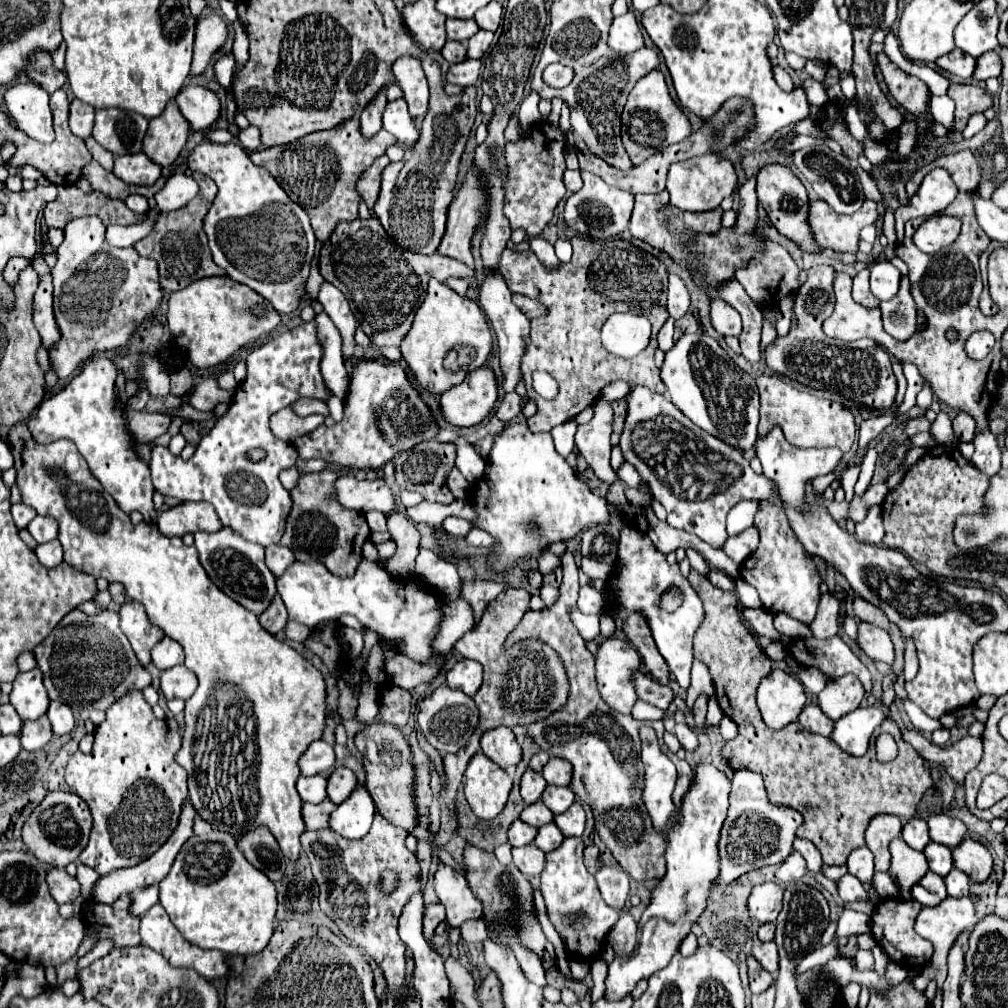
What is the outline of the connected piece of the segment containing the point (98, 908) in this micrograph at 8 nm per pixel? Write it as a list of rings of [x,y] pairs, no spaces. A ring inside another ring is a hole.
[[[121,896],[115,904],[109,904],[109,906],[103,906],[103,904],[87,904],[87,910],[85,910],[85,920],[87,922],[99,922],[103,926],[109,926],[109,928],[103,928],[95,938],[91,940],[83,940],[81,948],[79,948],[79,956],[85,956],[91,946],[101,940],[101,938],[113,938],[115,940],[115,946],[139,946],[141,944],[141,938],[139,938],[139,918],[133,918],[129,914],[129,904],[131,904],[131,898],[129,896]]]

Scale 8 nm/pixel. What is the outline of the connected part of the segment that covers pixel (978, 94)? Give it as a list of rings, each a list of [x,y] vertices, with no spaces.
[[[951,84],[947,94],[955,102],[955,130],[961,132],[967,124],[967,118],[975,112],[985,112],[987,108],[993,106],[991,96],[985,88],[981,86],[965,86],[965,84]]]

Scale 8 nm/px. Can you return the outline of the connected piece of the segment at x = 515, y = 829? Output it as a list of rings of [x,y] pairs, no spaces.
[[[515,820],[509,828],[509,844],[511,846],[527,846],[535,840],[537,836],[537,828],[521,822],[521,820]]]

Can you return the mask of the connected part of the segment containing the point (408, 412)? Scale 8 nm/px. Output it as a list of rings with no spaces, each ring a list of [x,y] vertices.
[[[357,360],[351,376],[349,394],[345,398],[345,420],[333,428],[319,426],[317,430],[299,436],[293,444],[299,458],[323,458],[331,466],[379,470],[397,452],[409,450],[419,442],[431,440],[437,434],[437,424],[419,398],[415,388],[405,378],[405,370],[393,362]]]

